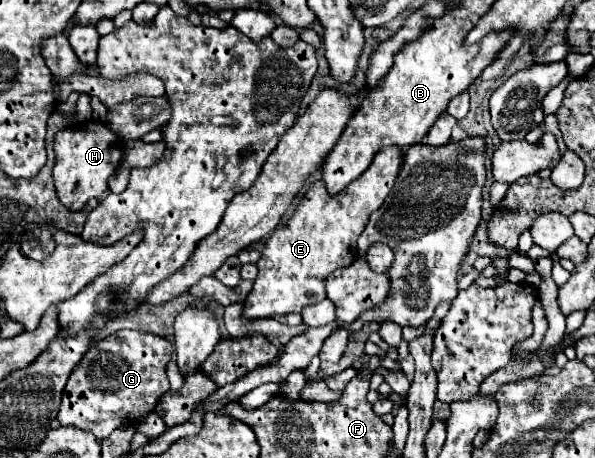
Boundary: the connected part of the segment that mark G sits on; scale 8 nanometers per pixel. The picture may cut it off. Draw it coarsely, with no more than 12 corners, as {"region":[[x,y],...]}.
{"region":[[117,331],[75,365],[59,423],[97,441],[169,391],[171,345]]}

